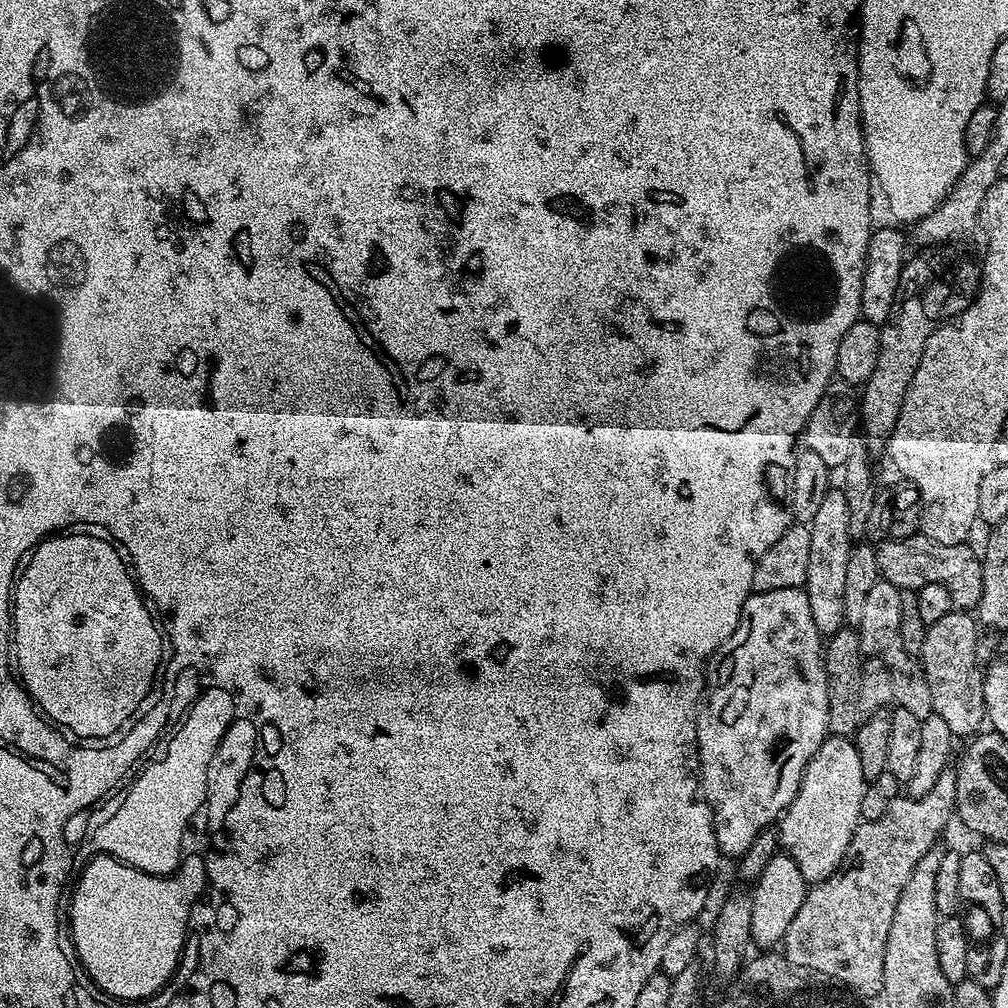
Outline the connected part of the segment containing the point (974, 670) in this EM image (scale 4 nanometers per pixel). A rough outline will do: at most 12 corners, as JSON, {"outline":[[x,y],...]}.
{"outline":[[978,620],[927,625],[918,657],[932,711],[953,737],[985,727]]}

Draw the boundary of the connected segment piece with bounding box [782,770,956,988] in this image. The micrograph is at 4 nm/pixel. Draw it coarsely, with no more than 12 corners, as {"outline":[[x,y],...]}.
{"outline":[[956,773],[860,823],[782,941],[884,988],[902,886],[955,810]]}

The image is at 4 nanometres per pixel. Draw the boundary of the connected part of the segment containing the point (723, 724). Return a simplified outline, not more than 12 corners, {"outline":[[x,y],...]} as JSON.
{"outline":[[803,588],[753,591],[708,662],[700,792],[739,858],[829,735]]}

